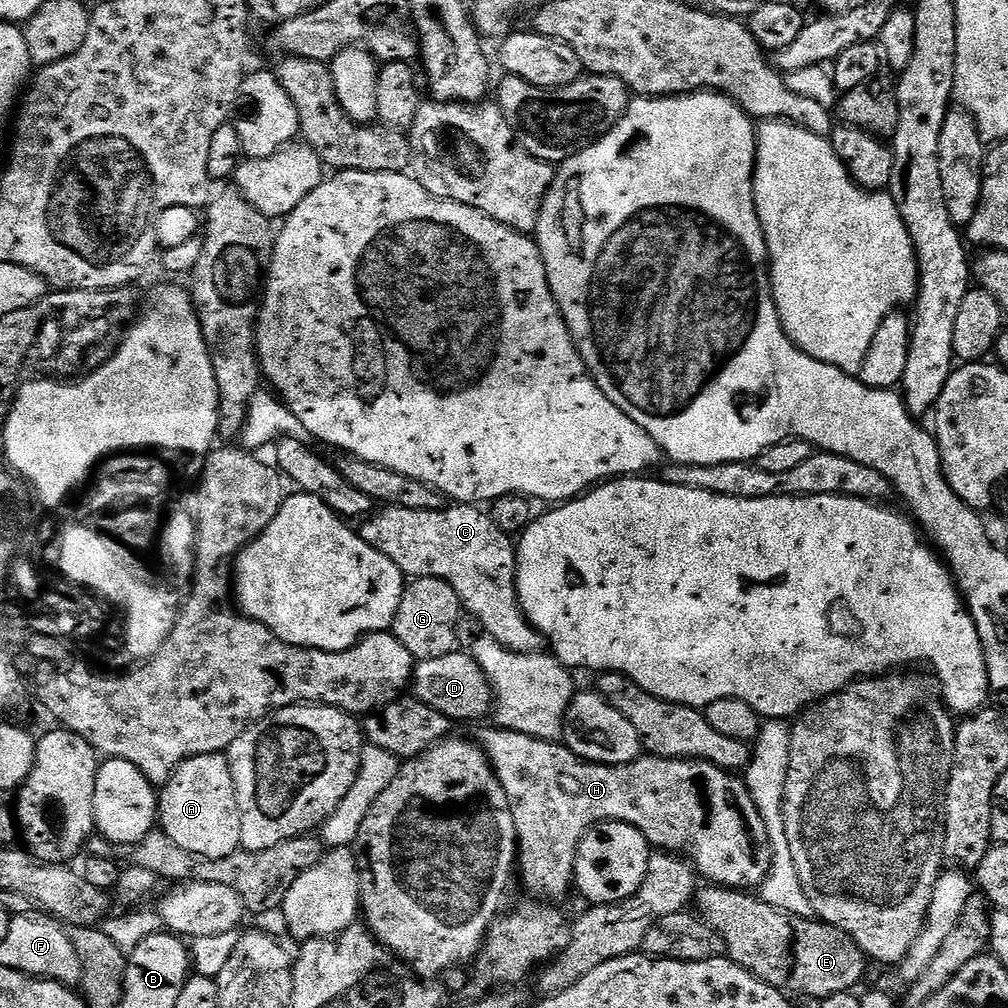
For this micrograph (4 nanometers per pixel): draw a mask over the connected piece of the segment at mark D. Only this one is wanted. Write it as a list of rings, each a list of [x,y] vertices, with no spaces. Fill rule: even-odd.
[[[464,650],[446,654],[442,658],[421,660],[415,665],[411,687],[415,699],[438,710],[453,722],[480,720],[494,708],[492,684],[475,658]]]

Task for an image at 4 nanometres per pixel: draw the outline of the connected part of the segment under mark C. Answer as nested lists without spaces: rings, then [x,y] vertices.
[[[456,504],[438,510],[406,510],[384,506],[361,524],[360,537],[374,550],[386,554],[405,577],[438,578],[454,586],[463,611],[478,618],[481,629],[502,646],[524,655],[545,651],[544,637],[526,618],[518,598],[517,545],[483,507]]]

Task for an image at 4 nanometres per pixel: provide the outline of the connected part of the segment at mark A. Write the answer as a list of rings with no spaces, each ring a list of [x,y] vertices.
[[[215,752],[184,760],[158,792],[159,827],[182,850],[207,860],[226,858],[240,848],[240,807],[227,755]]]

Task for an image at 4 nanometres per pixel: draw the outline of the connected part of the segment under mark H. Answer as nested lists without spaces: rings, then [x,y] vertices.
[[[492,726],[489,732],[482,733],[478,743],[502,782],[502,790],[506,790],[506,798],[514,814],[518,876],[524,879],[524,888],[532,895],[529,897],[556,902],[559,896],[567,894],[568,888],[570,892],[580,839],[588,829],[605,822],[634,826],[648,839],[653,849],[683,854],[697,873],[708,879],[705,881],[722,888],[759,889],[772,868],[772,837],[768,834],[766,822],[762,822],[762,814],[758,814],[758,806],[754,806],[747,783],[739,775],[725,772],[710,762],[671,760],[644,754],[629,764],[587,763],[563,742],[539,740],[530,734],[512,732],[499,726]]]

